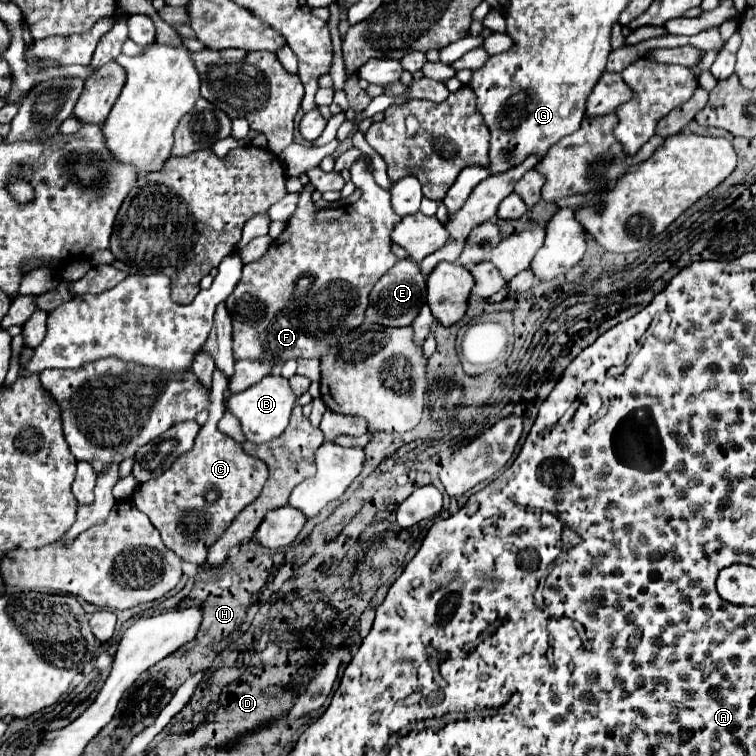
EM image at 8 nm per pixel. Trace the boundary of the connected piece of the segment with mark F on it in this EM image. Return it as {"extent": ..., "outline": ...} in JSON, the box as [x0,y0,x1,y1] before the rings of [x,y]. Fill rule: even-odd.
{"extent":[227,159,401,367],"outline":[[[359,159],[359,183],[363,183],[363,195],[361,195],[361,199],[359,199],[357,203],[345,205],[345,207],[337,207],[337,209],[319,209],[319,211],[313,207],[313,201],[311,201],[311,191],[316,189],[313,185],[307,185],[307,187],[303,189],[303,193],[301,193],[297,211],[293,213],[291,221],[289,221],[287,227],[285,227],[285,231],[275,239],[275,243],[267,249],[267,253],[265,253],[259,261],[243,265],[243,277],[241,277],[241,281],[237,283],[237,287],[235,287],[235,291],[231,293],[231,297],[227,297],[227,309],[229,309],[231,321],[233,321],[233,357],[235,357],[235,361],[241,361],[241,359],[251,359],[251,361],[255,361],[255,359],[259,359],[259,361],[263,361],[263,363],[271,363],[271,365],[281,367],[281,365],[283,365],[285,361],[289,361],[289,359],[299,359],[299,357],[303,357],[303,359],[311,359],[311,357],[321,359],[321,357],[339,341],[339,337],[341,337],[343,333],[349,333],[351,329],[357,329],[357,327],[363,323],[363,317],[365,317],[365,311],[367,311],[367,297],[369,297],[373,285],[375,285],[375,283],[395,265],[395,261],[397,261],[397,257],[391,253],[391,239],[389,239],[389,235],[391,235],[395,223],[397,223],[401,217],[391,209],[389,191],[381,189],[381,187],[373,181],[373,175],[367,171],[367,165],[365,165],[363,159]],[[301,275],[311,277],[313,283],[311,283],[309,291],[307,291],[303,297],[297,297],[297,295],[295,295],[295,289],[297,289],[297,279],[299,279]]]}

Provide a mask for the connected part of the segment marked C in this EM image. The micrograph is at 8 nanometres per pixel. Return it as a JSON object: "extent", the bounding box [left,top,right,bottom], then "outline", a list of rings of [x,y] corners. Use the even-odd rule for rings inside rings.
{"extent":[133,369,267,565],"outline":[[[221,369],[213,371],[211,383],[211,409],[208,410],[207,423],[195,437],[193,449],[177,457],[175,463],[157,479],[137,485],[133,493],[133,503],[149,517],[153,527],[161,533],[163,543],[175,551],[183,561],[203,565],[209,547],[225,533],[237,513],[253,503],[265,481],[267,465],[247,455],[239,443],[223,435],[217,428],[217,421],[225,413],[225,391],[227,375]]]}

